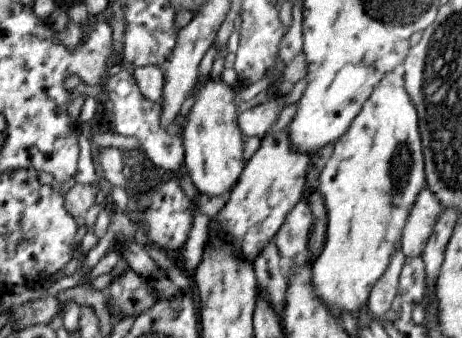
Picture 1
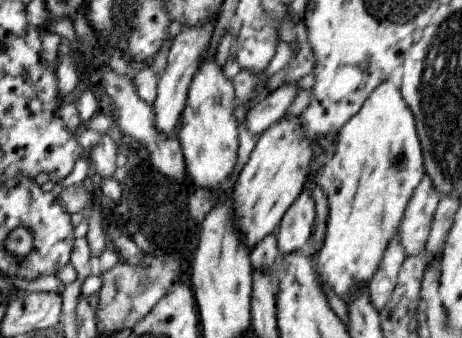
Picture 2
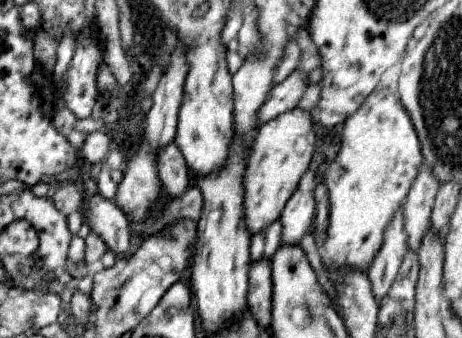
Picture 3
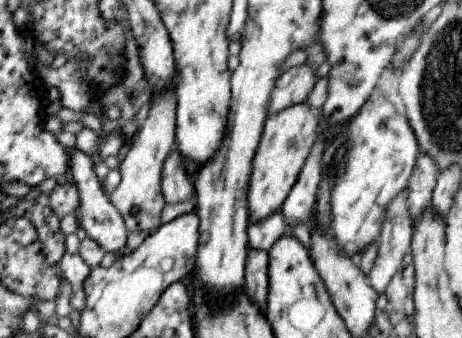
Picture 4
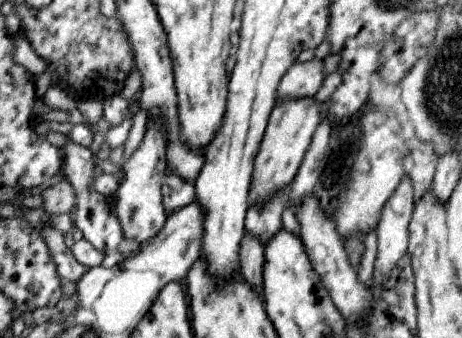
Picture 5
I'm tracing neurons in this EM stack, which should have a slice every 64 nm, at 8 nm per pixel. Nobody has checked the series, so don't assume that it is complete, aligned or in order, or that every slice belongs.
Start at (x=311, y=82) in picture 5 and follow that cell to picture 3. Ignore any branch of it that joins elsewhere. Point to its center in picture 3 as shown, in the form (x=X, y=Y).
(x=284, y=96)

